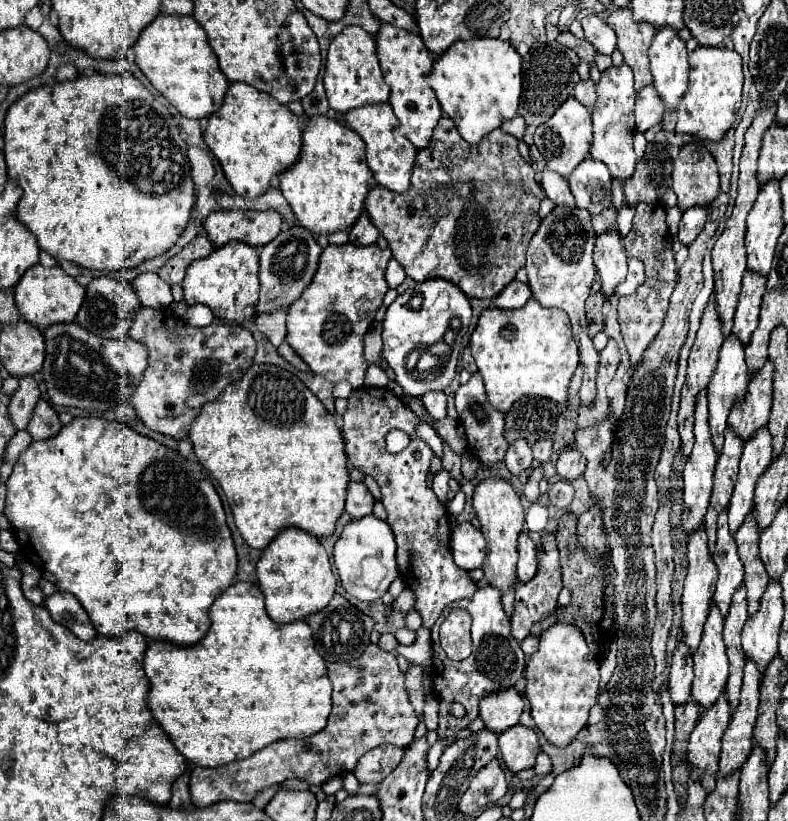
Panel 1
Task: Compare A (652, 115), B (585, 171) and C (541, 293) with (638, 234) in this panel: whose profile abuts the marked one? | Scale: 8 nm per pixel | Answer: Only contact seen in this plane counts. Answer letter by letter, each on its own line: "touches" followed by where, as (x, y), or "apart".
A: apart
B: apart
C: apart

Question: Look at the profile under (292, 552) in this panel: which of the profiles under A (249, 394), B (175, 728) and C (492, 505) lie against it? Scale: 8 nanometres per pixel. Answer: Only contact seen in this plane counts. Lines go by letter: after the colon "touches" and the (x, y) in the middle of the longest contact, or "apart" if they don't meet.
A: touches (292, 527)
B: touches (268, 614)
C: apart

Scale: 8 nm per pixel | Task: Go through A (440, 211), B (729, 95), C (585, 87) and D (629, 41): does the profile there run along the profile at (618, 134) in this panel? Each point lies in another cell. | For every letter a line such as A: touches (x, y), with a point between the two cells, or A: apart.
A: apart
B: apart
C: touches (595, 97)
D: touches (633, 74)

